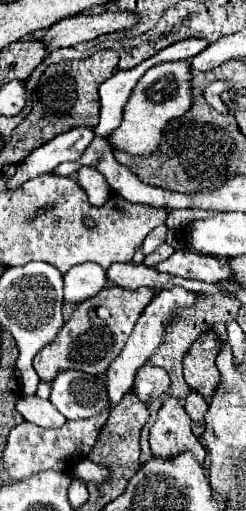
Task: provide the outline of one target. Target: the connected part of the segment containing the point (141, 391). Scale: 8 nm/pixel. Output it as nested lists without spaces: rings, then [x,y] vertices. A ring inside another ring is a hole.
[[[143,365],[135,375],[135,393],[143,403],[151,403],[167,393],[171,381],[165,369],[155,365]]]

